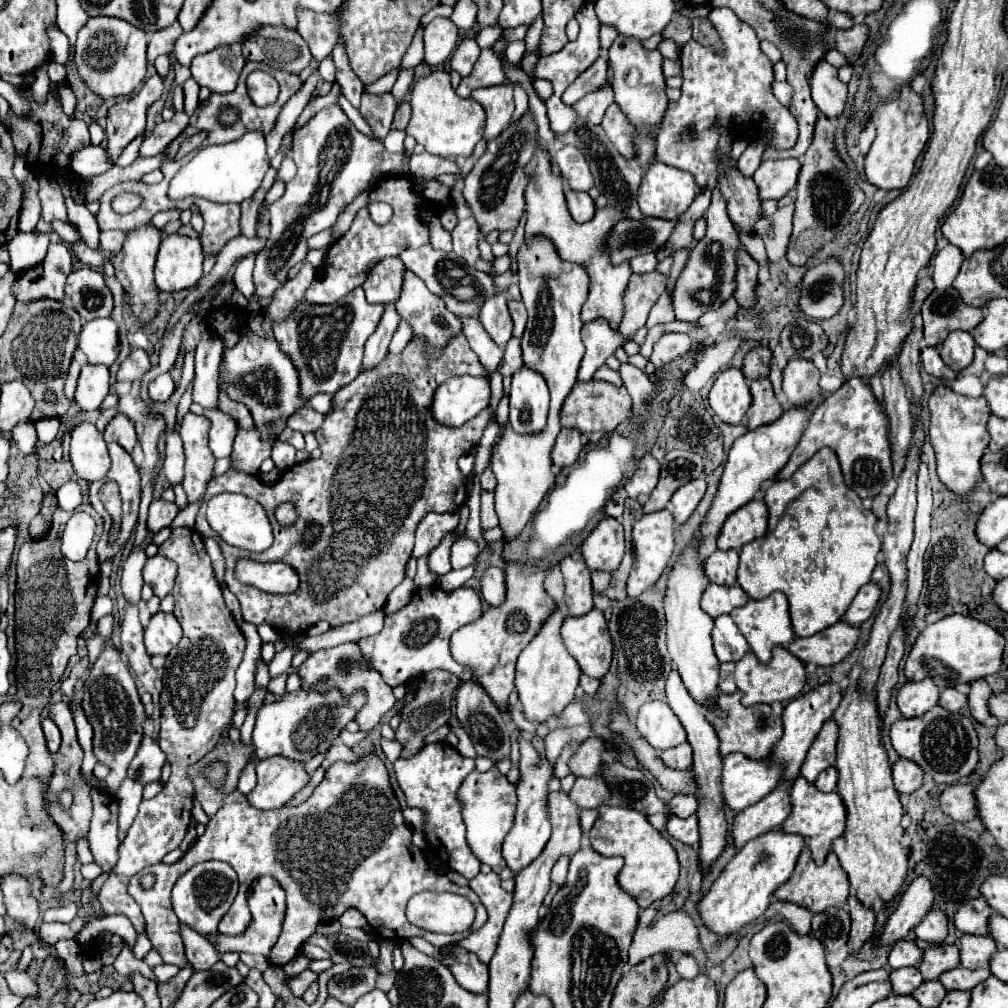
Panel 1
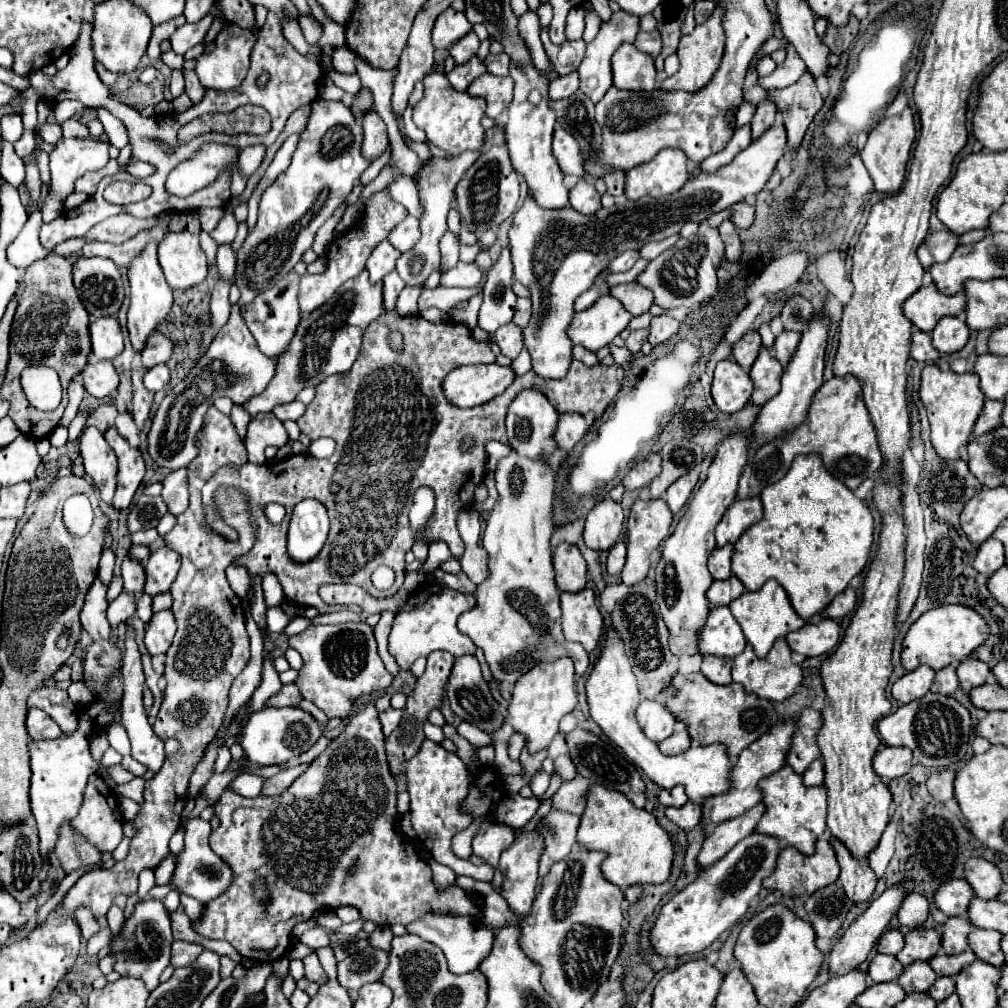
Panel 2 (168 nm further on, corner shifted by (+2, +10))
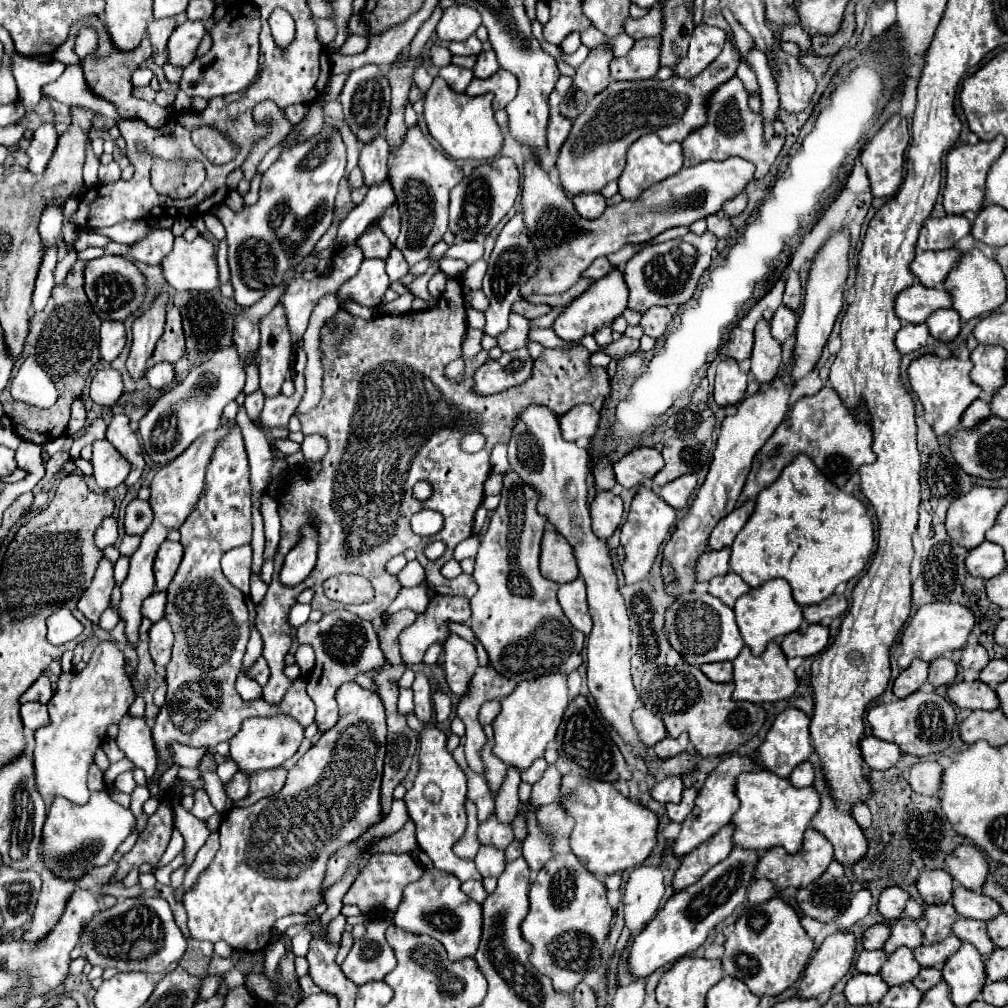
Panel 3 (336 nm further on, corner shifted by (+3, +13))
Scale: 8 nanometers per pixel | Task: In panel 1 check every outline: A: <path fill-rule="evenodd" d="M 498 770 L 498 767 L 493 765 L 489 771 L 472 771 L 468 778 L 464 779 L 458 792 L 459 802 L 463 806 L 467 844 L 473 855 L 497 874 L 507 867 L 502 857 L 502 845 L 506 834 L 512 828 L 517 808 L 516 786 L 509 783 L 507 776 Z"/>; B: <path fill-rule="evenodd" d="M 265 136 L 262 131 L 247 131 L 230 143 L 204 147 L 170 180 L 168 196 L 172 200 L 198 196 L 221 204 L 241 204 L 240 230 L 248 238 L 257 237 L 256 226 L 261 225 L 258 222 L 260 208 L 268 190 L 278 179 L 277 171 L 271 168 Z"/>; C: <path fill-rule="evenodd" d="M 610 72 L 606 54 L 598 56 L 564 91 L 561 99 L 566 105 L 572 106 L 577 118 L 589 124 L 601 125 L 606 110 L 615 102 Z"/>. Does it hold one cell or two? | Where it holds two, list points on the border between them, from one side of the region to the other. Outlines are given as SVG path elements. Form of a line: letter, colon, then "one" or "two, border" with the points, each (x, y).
A: one
B: two, border (270, 167), (253, 194), (240, 203)
C: two, border (609, 84), (588, 92), (570, 105)

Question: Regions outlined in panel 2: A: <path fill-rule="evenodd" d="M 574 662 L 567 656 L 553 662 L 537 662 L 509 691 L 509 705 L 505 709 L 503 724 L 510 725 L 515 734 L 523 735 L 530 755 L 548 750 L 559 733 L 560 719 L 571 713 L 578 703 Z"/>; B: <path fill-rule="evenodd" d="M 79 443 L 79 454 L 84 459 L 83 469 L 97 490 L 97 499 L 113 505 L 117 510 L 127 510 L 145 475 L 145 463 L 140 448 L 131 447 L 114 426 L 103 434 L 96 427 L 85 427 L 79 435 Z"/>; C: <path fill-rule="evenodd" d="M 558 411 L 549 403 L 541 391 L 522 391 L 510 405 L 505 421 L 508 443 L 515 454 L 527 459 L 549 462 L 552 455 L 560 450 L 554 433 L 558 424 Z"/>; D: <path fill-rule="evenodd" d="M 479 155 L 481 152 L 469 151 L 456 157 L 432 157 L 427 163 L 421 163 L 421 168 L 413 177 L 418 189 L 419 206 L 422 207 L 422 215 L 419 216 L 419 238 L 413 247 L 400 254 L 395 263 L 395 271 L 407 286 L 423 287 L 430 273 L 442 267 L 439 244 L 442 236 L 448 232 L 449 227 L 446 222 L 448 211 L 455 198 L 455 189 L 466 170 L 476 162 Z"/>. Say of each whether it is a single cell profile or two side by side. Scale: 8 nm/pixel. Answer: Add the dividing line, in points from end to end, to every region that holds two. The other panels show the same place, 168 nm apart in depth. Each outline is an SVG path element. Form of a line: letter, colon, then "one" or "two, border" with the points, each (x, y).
A: one
B: two, border (103, 434), (117, 461), (116, 488), (112, 497), (113, 504)
C: one
D: one

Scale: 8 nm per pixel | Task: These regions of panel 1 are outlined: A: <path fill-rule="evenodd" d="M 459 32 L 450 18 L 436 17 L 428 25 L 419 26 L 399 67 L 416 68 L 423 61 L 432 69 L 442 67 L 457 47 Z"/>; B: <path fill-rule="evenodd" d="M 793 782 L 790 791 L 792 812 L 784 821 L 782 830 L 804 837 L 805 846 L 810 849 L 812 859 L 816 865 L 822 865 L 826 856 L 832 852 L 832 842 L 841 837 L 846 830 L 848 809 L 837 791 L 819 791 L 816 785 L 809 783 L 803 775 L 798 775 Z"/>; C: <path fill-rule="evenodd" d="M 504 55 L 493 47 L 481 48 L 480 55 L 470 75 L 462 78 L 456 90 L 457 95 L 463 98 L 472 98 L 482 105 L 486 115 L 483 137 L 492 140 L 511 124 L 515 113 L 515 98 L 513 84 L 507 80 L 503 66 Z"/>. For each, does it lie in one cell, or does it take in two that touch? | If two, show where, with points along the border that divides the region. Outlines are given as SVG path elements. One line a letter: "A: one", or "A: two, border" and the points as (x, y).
A: two, border (423, 26), (422, 43), (423, 60)
B: one
C: two, border (507, 81), (494, 86), (478, 87), (470, 94), (471, 97)

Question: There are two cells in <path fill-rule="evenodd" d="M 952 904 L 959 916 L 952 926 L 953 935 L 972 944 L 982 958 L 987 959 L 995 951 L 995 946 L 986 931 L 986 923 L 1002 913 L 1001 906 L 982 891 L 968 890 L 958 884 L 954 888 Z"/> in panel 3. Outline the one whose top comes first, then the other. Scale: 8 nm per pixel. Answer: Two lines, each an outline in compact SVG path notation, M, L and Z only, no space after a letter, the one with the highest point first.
M958 884L954 888L952 904L958 916L986 923L1002 913L1001 906L994 898L985 896L982 891L968 890Z
M959 916L954 921L952 930L953 935L957 936L958 940L972 944L973 947L977 948L983 959L987 959L995 951L995 946L986 931L985 921Z

